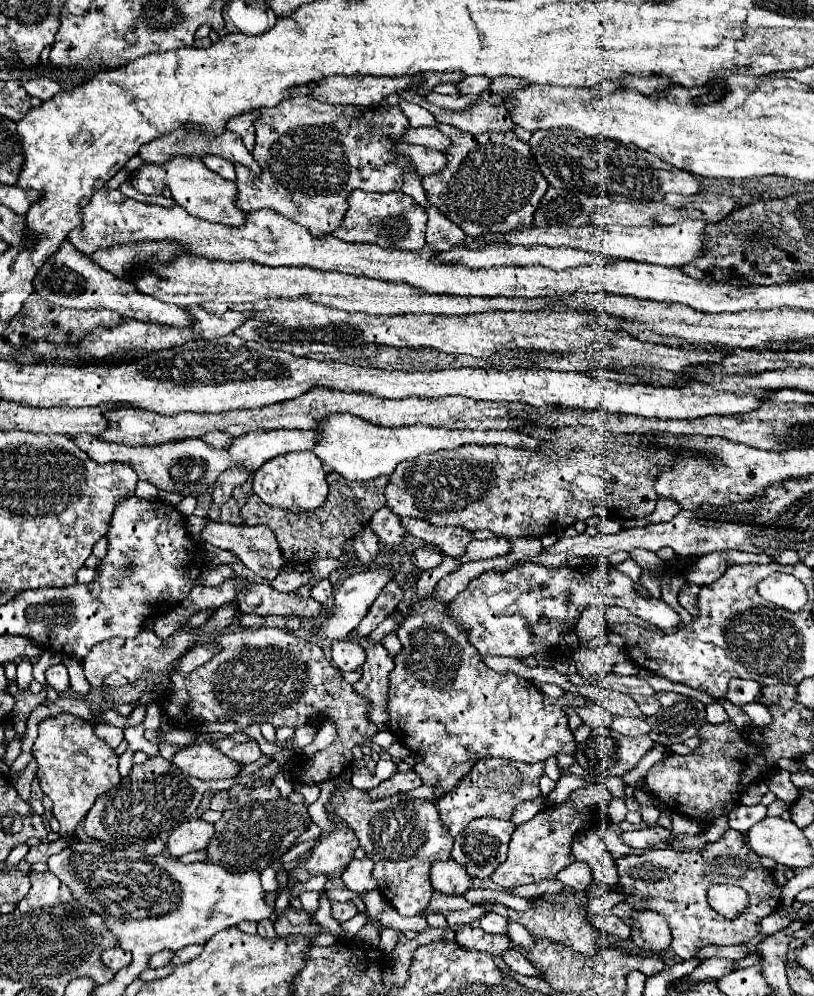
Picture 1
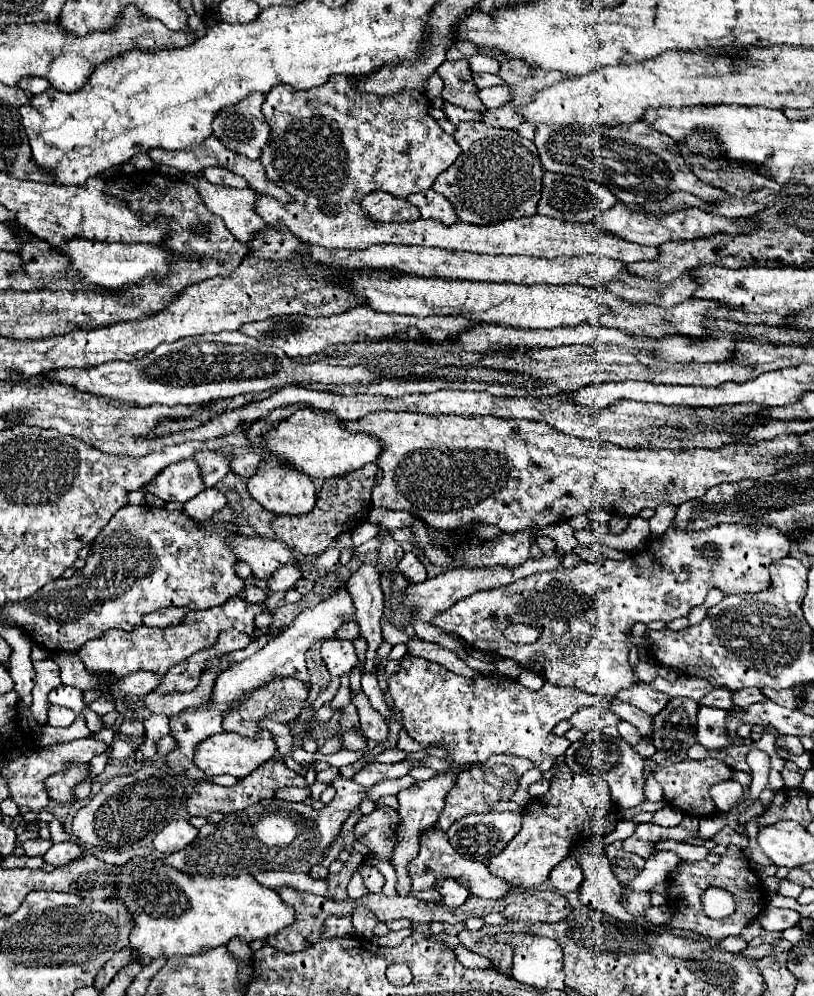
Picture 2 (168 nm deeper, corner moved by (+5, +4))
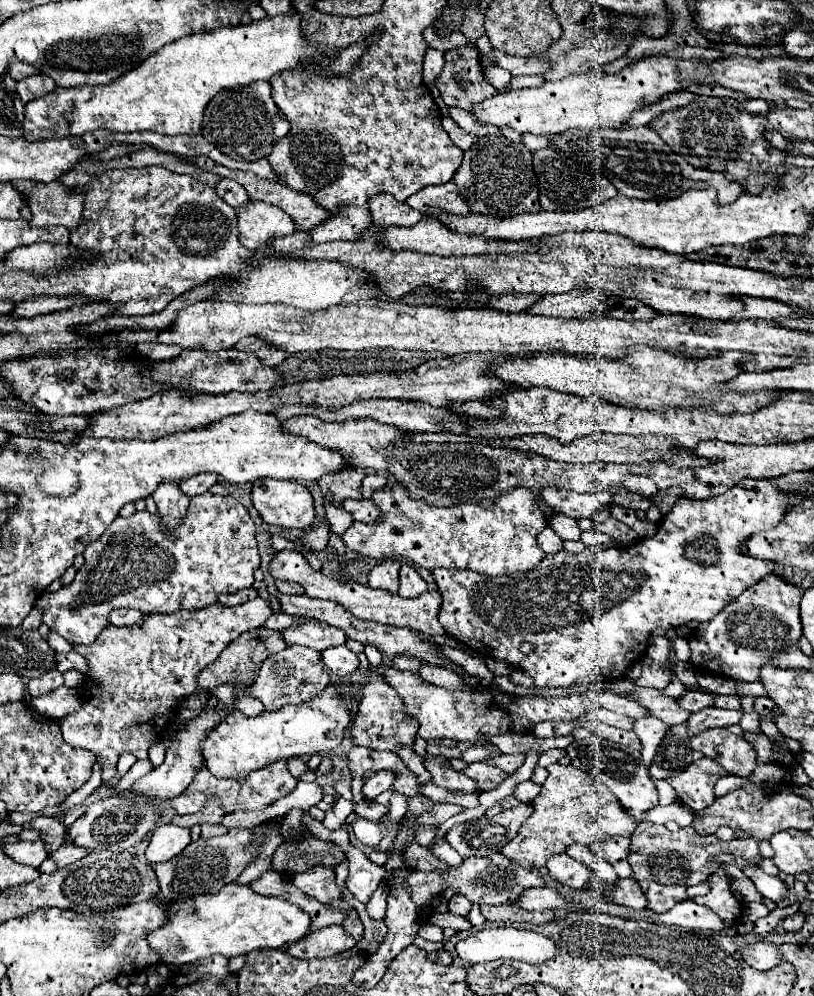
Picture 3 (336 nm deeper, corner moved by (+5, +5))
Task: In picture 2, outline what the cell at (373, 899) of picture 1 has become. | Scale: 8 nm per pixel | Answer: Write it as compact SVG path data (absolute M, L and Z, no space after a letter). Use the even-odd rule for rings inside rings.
M353 874L351 882L349 882L349 886L347 886L347 894L349 894L351 900L357 900L357 898L363 898L363 896L369 894L369 890L365 888L363 878L361 878L359 874Z

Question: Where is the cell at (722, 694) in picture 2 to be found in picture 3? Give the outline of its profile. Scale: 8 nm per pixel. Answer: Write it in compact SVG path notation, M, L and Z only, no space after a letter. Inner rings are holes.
M689 691L689 693L685 693L683 697L679 697L679 699L677 699L677 703L679 703L683 709L687 709L687 711L695 713L695 711L701 711L701 709L705 709L705 707L713 705L713 697L715 697L713 693Z

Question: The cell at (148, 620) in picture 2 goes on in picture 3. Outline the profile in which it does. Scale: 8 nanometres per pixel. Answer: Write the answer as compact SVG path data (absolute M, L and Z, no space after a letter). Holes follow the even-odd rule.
M113 609L113 613L109 615L109 625L127 627L127 625L139 623L141 617L145 617L145 615L141 615L137 609Z

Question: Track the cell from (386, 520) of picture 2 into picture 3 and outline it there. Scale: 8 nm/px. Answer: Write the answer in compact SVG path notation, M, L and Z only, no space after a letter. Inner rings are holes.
M349 499L345 501L345 505L341 505L347 513L353 515L355 521L363 521L363 523L371 523L377 519L379 511L375 509L371 499Z

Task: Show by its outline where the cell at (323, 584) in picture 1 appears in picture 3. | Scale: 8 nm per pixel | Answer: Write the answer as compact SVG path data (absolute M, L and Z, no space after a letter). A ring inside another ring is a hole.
M275 579L275 587L277 587L277 591L281 591L281 593L295 593L295 595L303 595L303 593L305 593L305 591L301 589L301 585L291 583L291 581Z

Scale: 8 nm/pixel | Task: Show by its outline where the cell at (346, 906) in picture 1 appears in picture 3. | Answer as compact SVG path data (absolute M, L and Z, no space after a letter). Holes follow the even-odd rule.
M331 925L331 927L325 927L321 931L307 935L303 941L293 943L283 951L297 959L329 959L341 951L353 949L355 945L357 941L351 939L343 927Z

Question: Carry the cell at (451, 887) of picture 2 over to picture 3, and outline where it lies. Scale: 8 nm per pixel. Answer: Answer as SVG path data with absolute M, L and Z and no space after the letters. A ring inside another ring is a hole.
M453 895L451 901L449 901L449 911L451 911L453 915L463 915L463 917L467 917L469 911L471 911L471 903L465 901L465 897Z

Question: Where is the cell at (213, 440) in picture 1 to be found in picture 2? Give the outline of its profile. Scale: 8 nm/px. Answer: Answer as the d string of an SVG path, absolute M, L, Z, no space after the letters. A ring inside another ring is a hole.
M217 450L197 452L197 464L201 468L205 488L215 486L225 474L229 474L229 464L225 462L225 454L217 454Z

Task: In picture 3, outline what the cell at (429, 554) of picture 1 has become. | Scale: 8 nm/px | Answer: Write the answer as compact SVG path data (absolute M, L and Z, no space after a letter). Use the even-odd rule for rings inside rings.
M401 565L401 587L399 595L405 599L419 597L427 591L427 583L421 579L421 575L411 565Z

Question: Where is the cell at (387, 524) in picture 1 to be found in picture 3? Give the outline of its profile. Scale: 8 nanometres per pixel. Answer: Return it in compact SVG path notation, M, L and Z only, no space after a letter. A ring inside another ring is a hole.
M381 561L377 567L373 567L369 575L369 585L373 589L383 589L393 595L397 595L399 589L399 561Z

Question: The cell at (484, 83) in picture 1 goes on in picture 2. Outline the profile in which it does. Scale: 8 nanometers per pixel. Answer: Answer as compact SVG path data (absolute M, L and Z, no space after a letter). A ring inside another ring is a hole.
M473 74L473 82L475 82L475 86L477 86L479 90L483 90L483 88L497 86L497 84L501 84L503 80L501 80L497 74Z

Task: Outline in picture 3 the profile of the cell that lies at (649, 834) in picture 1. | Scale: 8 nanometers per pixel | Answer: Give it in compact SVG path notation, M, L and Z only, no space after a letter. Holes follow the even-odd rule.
M639 823L631 835L631 855L629 865L633 869L633 877L641 885L641 891L647 895L647 909L655 913L665 913L673 909L679 901L687 899L687 887L707 881L711 873L715 873L721 863L713 861L721 853L733 853L735 857L745 857L749 863L759 865L759 841L751 839L733 839L721 841L715 835L701 837L691 827L683 827L677 833L669 831L665 825L655 823Z

